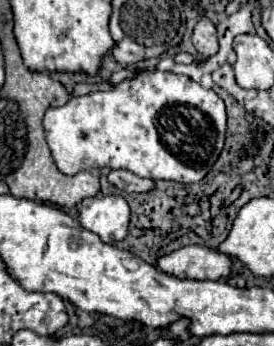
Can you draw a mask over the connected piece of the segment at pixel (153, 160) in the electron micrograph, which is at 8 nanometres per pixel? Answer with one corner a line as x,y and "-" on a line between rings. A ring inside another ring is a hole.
144,70
138,74
138,78
124,80
114,90
72,96
64,106
50,108
44,116
44,130
52,158
64,174
78,174
80,170
90,170
94,164
98,164
110,170
124,168
142,178
190,184
202,180
210,172
224,148
226,110
224,100
214,90
202,88
188,76

